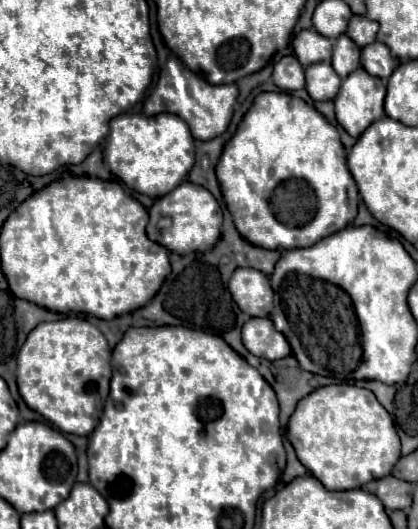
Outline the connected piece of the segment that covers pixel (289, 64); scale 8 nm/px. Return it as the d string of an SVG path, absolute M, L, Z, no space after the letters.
M283 57L273 67L273 83L281 91L297 91L305 87L305 69L297 63L297 57Z

